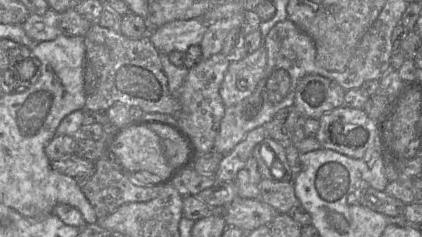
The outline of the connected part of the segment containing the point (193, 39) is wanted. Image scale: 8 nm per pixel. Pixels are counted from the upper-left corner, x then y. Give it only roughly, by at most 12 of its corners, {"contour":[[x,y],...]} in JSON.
{"contour":[[202,19],[177,20],[150,29],[160,54],[185,53],[201,43]]}

